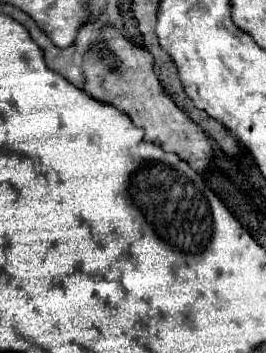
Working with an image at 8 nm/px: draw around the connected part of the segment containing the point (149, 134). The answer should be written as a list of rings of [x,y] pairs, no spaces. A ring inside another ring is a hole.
[[[104,28],[104,38],[108,48],[120,58],[122,70],[108,70],[102,64],[98,52],[88,52],[84,56],[84,74],[86,74],[86,92],[106,104],[116,106],[124,114],[130,116],[134,126],[144,130],[144,138],[148,142],[158,144],[166,152],[178,154],[184,162],[188,162],[198,174],[204,174],[212,160],[212,146],[204,134],[204,130],[194,124],[178,106],[176,102],[164,92],[158,76],[152,70],[152,56],[146,48],[138,48],[120,36],[114,28]]]

